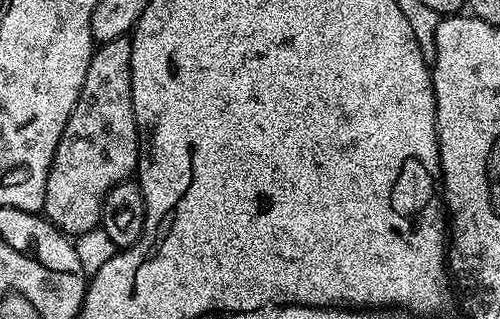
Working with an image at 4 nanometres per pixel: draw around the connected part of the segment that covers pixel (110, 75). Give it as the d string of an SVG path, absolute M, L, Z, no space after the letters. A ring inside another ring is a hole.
M128 36L99 43L93 49L90 68L86 68L86 80L82 80L82 92L78 92L78 100L58 140L54 160L48 169L42 214L57 230L69 236L79 236L99 227L100 209L110 188L119 182L129 181L137 173L140 164L140 130L136 127L134 116L131 55L132 40Z

